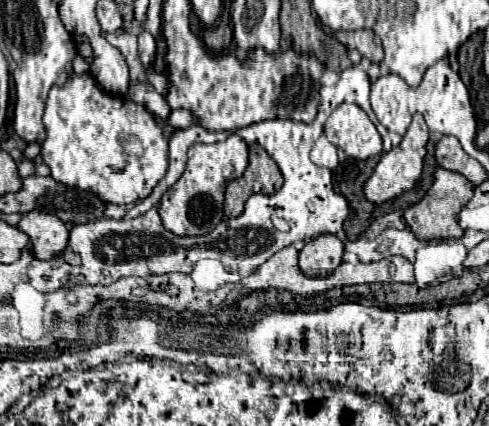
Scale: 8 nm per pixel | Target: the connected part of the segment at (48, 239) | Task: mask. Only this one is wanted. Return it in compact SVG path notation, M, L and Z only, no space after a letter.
M32 210L22 216L18 228L28 234L32 252L38 260L50 260L66 248L68 228L52 214Z

